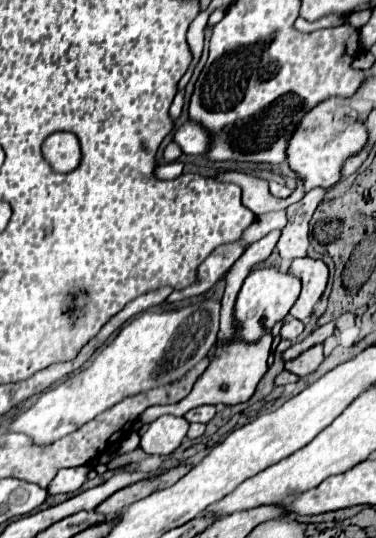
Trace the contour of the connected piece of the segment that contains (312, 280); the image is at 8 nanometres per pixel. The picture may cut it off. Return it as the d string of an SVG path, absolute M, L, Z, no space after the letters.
M297 258L293 260L289 274L297 276L303 282L301 294L291 308L291 316L297 320L305 320L307 316L313 314L313 306L319 302L325 286L327 286L327 266L323 260L313 260L313 258Z

